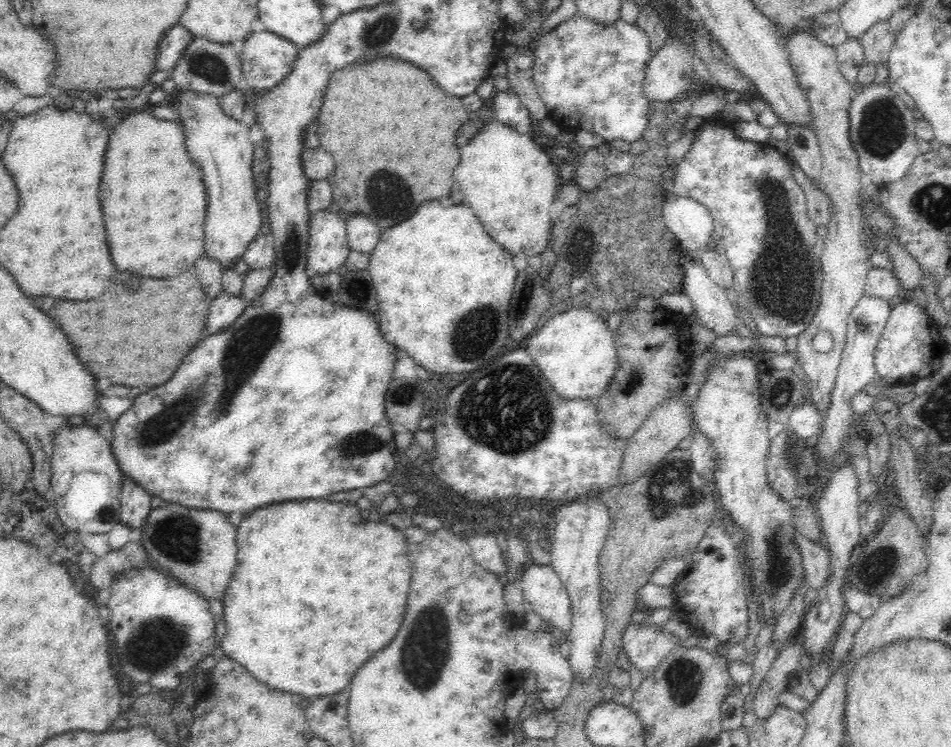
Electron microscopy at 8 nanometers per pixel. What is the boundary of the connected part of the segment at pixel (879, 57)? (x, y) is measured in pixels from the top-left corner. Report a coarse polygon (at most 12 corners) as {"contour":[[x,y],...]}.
{"contour":[[889,20],[872,24],[858,39],[865,62],[887,62],[896,33]]}

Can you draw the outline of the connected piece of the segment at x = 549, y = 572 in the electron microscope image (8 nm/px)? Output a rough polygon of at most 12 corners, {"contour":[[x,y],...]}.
{"contour":[[526,564],[517,585],[529,610],[570,632],[572,603],[552,566]]}

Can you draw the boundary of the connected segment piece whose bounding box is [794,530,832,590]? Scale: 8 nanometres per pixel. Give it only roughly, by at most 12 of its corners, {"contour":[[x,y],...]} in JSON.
{"contour":[[802,536],[802,551],[806,585],[826,588],[832,576],[827,548]]}

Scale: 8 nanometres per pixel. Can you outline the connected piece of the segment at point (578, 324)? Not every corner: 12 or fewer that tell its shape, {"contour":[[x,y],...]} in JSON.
{"contour":[[588,307],[526,344],[566,399],[596,400],[616,370],[613,331]]}

